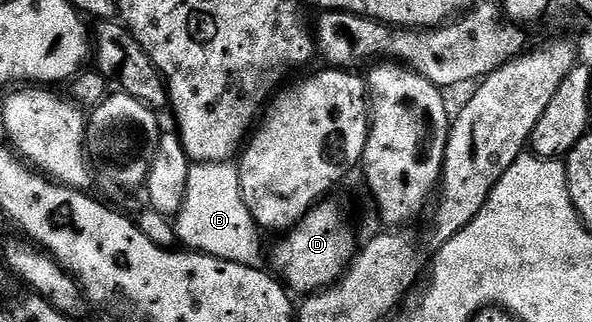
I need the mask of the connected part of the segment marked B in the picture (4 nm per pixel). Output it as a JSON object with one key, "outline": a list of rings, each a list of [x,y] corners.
{"outline":[[[191,163],[188,190],[184,192],[184,206],[180,206],[173,226],[177,243],[183,249],[224,258],[228,262],[240,262],[240,266],[263,267],[263,233],[245,205],[241,174],[233,163]]]}

